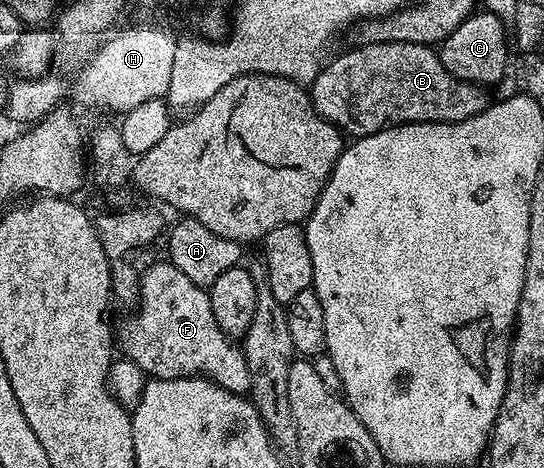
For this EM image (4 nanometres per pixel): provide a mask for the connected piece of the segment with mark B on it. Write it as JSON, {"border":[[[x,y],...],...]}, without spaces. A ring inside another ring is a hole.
{"border":[[[409,41],[357,44],[355,48],[353,53],[333,56],[310,86],[312,106],[317,113],[349,138],[374,135],[391,125],[465,121],[490,104],[481,86],[460,81],[442,67],[435,48]]]}

